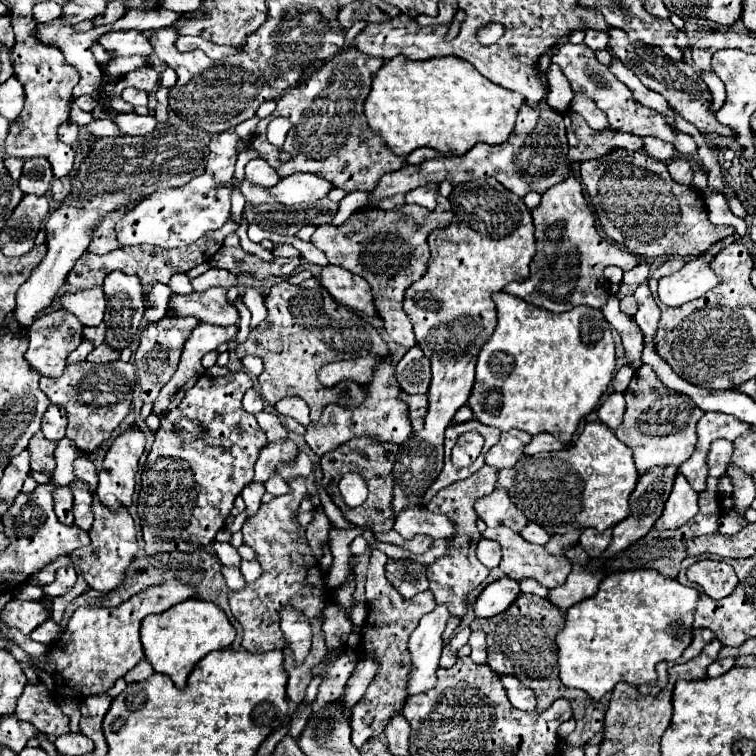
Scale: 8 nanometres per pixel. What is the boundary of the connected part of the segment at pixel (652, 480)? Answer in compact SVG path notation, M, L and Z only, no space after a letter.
M669 466L667 468L653 468L651 472L647 472L639 478L639 482L633 490L633 496L629 498L629 516L625 520L621 520L617 524L617 528L613 528L613 542L605 554L617 556L617 552L623 552L625 548L629 548L629 544L641 540L649 530L653 530L655 522L659 520L659 516L663 512L665 500L669 498L669 492L673 488L673 480L675 480L677 472L679 472L677 468L669 468Z

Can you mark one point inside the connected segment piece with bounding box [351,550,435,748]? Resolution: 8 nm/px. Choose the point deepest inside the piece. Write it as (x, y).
(390, 620)

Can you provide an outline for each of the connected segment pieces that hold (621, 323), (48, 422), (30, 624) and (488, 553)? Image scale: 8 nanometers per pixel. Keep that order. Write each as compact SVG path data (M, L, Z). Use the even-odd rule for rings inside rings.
M609 296L607 304L601 308L603 316L609 320L609 324L621 334L623 338L623 346L625 346L625 358L629 364L633 366L641 366L641 348L643 348L643 336L641 330L637 328L635 320L629 314L623 314L619 310L619 298L617 296Z
M49 406L45 416L43 416L43 424L41 424L41 432L45 434L47 440L59 442L65 436L65 428L67 428L67 414L65 408L61 406Z
M11 598L1 612L1 622L5 622L9 628L21 630L23 634L31 634L31 630L35 630L47 618L49 612L39 602L19 598Z
M481 538L479 544L477 544L477 558L487 568L495 568L501 562L501 548L499 548L499 544Z

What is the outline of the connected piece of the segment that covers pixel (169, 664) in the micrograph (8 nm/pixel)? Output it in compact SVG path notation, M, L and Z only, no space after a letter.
M187 598L185 602L161 612L151 614L141 624L141 644L145 650L145 658L151 662L155 672L163 672L171 676L177 688L183 688L187 676L195 668L195 664L213 650L225 650L235 640L235 628L225 616L221 608L213 602L203 602L195 598Z

